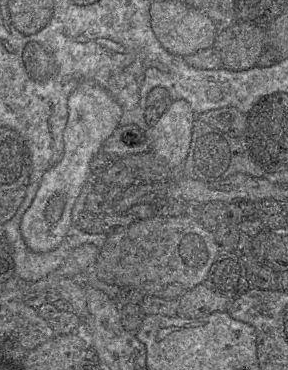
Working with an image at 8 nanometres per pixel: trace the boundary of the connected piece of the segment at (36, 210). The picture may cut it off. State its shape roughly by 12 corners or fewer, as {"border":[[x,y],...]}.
{"border":[[80,81],[68,97],[62,159],[42,176],[20,231],[56,249],[122,109]]}

